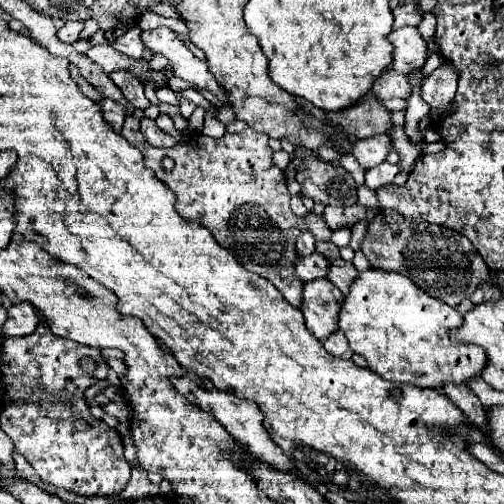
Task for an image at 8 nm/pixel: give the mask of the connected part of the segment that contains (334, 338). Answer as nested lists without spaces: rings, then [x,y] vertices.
[[[334,331],[334,333],[324,341],[324,347],[326,347],[328,353],[332,353],[332,355],[336,355],[336,357],[340,357],[340,359],[350,359],[350,357],[354,355],[354,351],[350,349],[350,345],[348,345],[348,341],[346,341],[346,337],[344,337],[342,331]]]

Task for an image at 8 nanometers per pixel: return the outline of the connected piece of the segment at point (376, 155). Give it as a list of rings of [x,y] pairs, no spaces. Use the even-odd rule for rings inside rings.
[[[374,135],[370,139],[358,139],[354,143],[352,155],[358,159],[358,163],[364,169],[372,169],[376,165],[380,165],[386,155],[390,153],[390,137],[388,135]]]

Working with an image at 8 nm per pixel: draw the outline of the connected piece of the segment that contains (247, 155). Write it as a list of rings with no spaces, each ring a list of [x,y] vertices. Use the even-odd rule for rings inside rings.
[[[248,127],[242,133],[226,133],[220,139],[214,139],[214,137],[208,137],[202,133],[196,133],[190,139],[202,139],[202,145],[182,141],[170,149],[166,149],[166,155],[172,157],[176,163],[174,171],[168,173],[160,167],[164,151],[158,151],[158,149],[142,149],[144,157],[146,157],[146,167],[150,167],[156,173],[156,177],[176,193],[176,197],[178,197],[176,211],[182,217],[196,219],[206,229],[210,229],[214,239],[224,249],[228,249],[248,271],[258,273],[264,279],[272,281],[280,289],[280,293],[286,297],[288,303],[292,303],[294,307],[300,307],[302,281],[294,275],[294,269],[292,269],[296,259],[298,259],[294,243],[296,243],[296,237],[300,233],[310,231],[310,229],[312,229],[312,235],[316,237],[316,241],[328,241],[332,235],[332,229],[326,227],[324,215],[312,213],[306,217],[298,217],[292,213],[286,177],[284,177],[284,171],[280,167],[276,167],[272,161],[272,149],[268,147],[268,135],[266,133],[258,133],[258,131]]]

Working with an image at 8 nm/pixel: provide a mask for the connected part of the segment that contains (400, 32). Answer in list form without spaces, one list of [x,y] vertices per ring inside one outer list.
[[[400,27],[388,35],[394,51],[392,51],[392,67],[398,73],[410,73],[414,69],[422,69],[428,59],[428,47],[422,39],[418,27]]]

